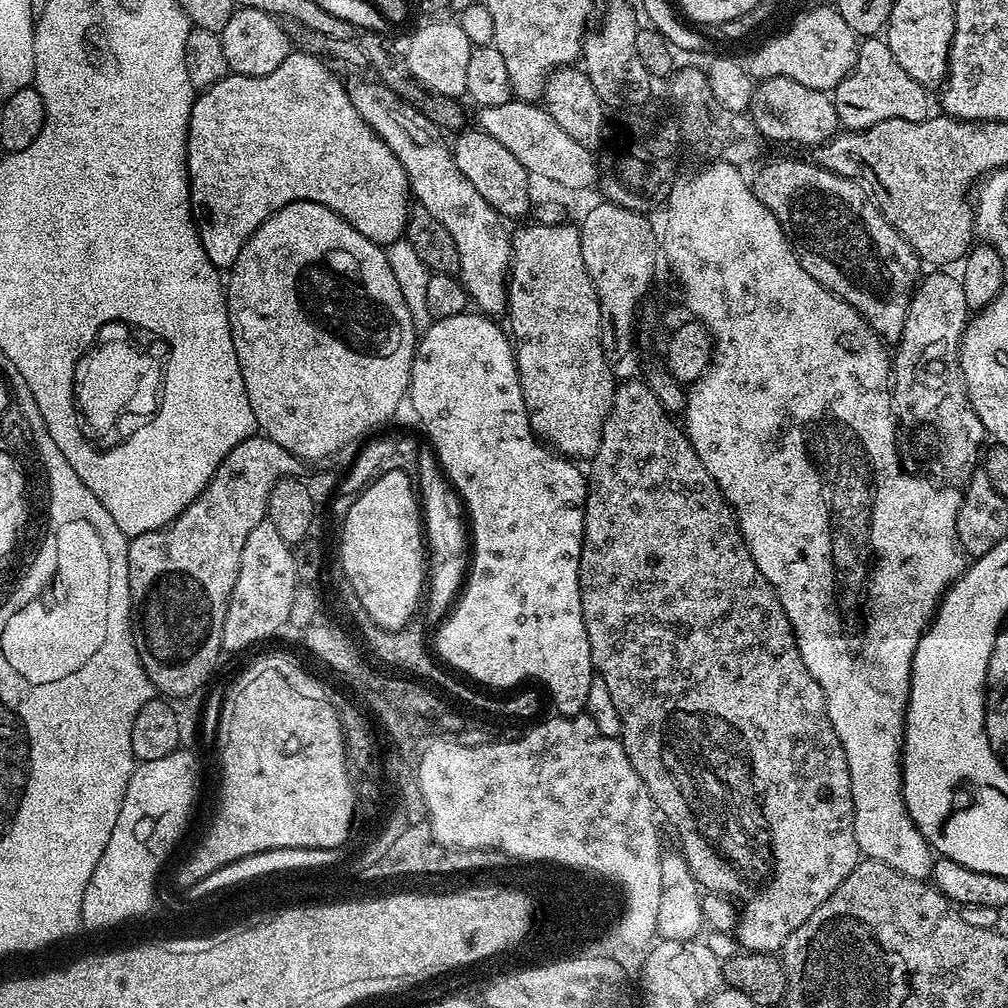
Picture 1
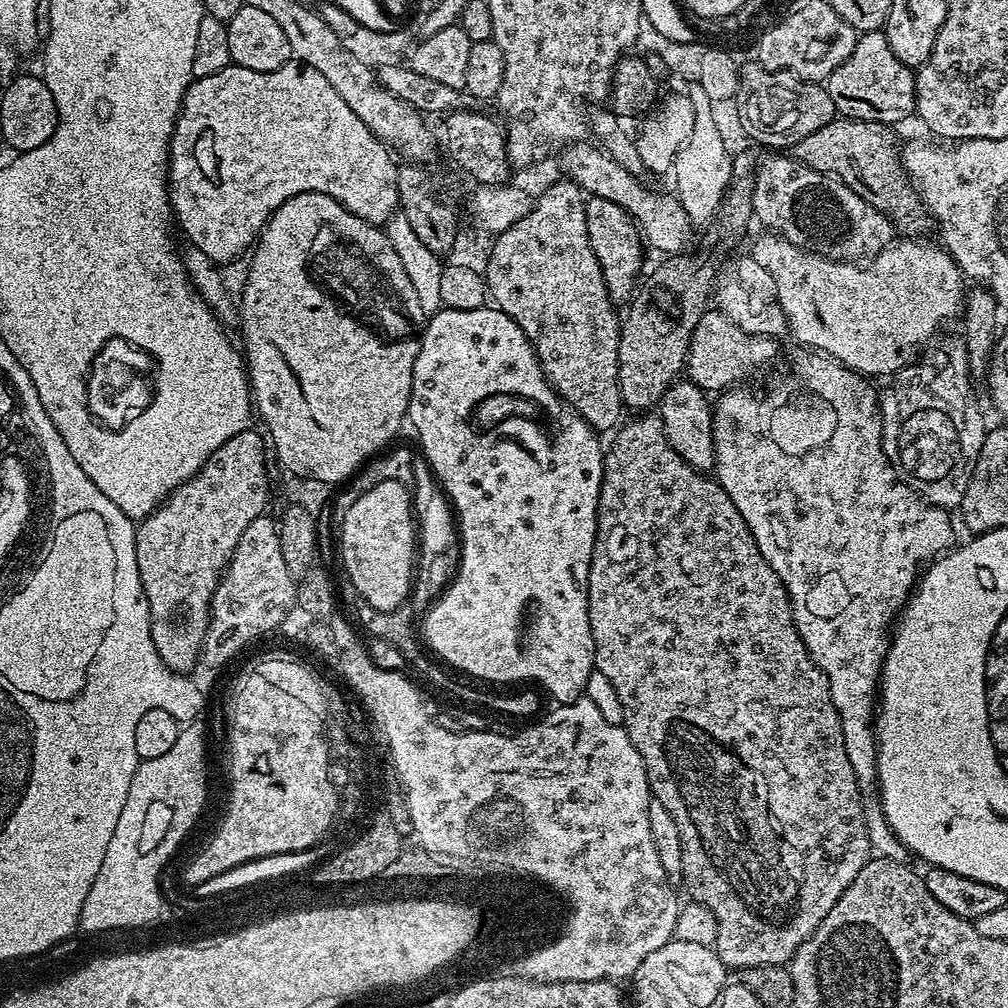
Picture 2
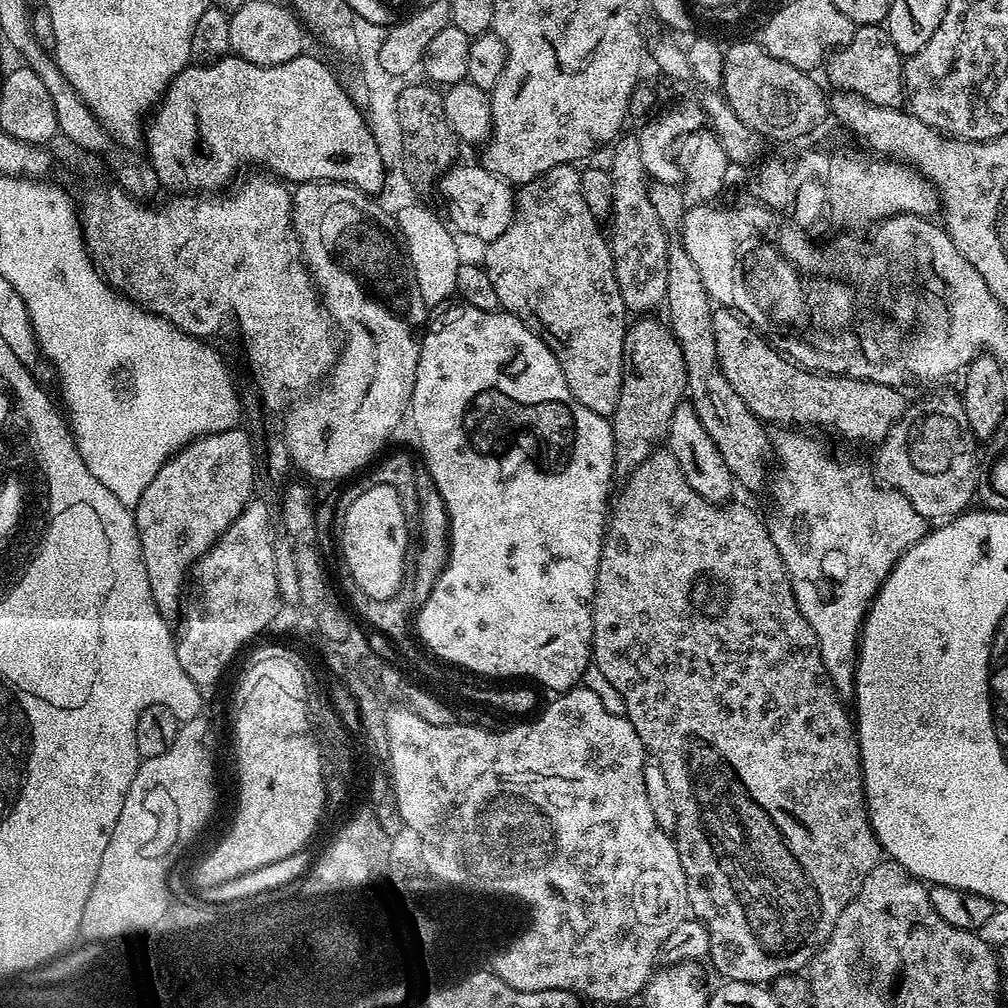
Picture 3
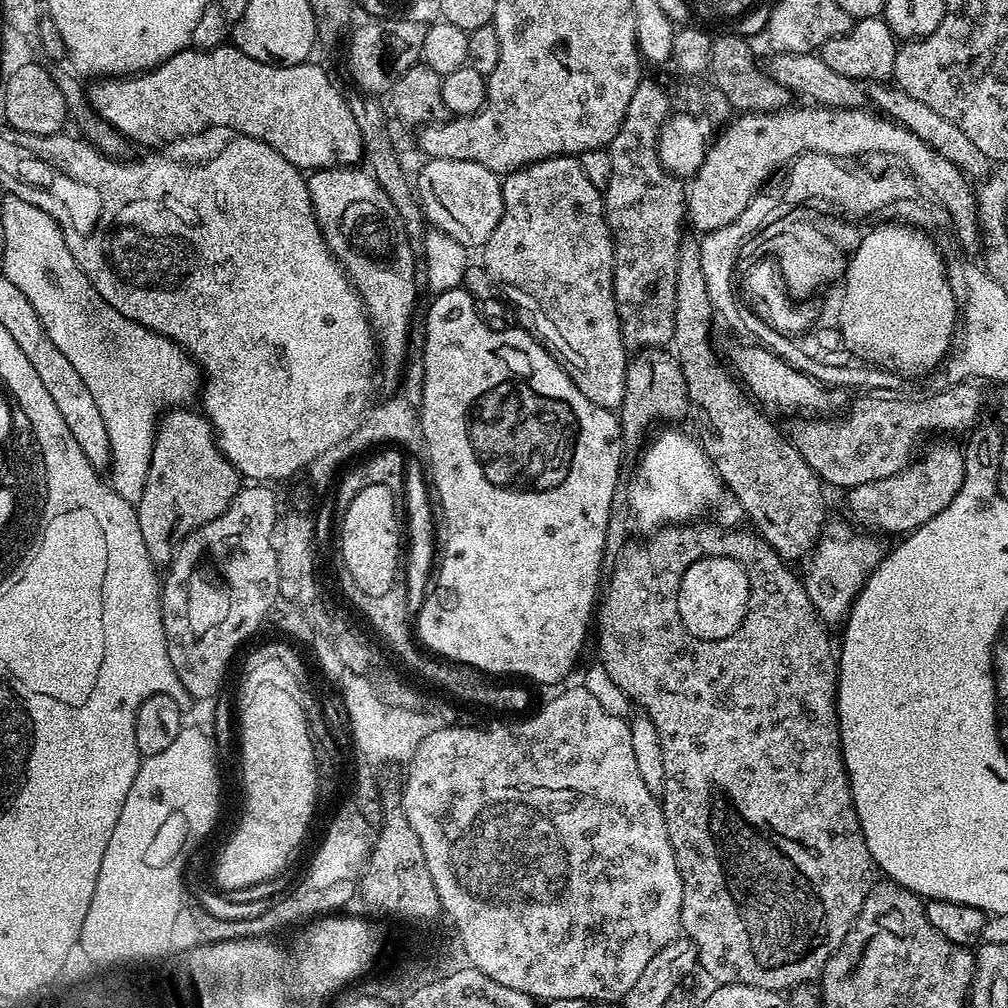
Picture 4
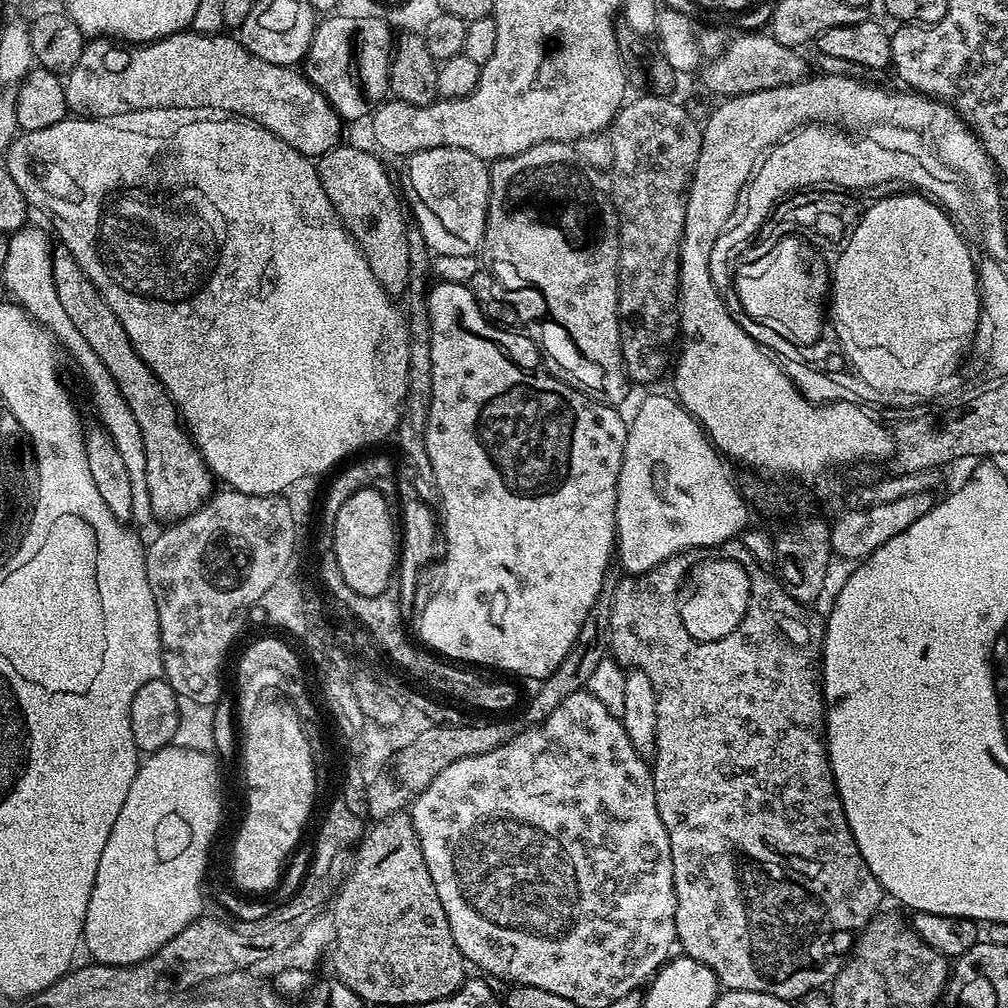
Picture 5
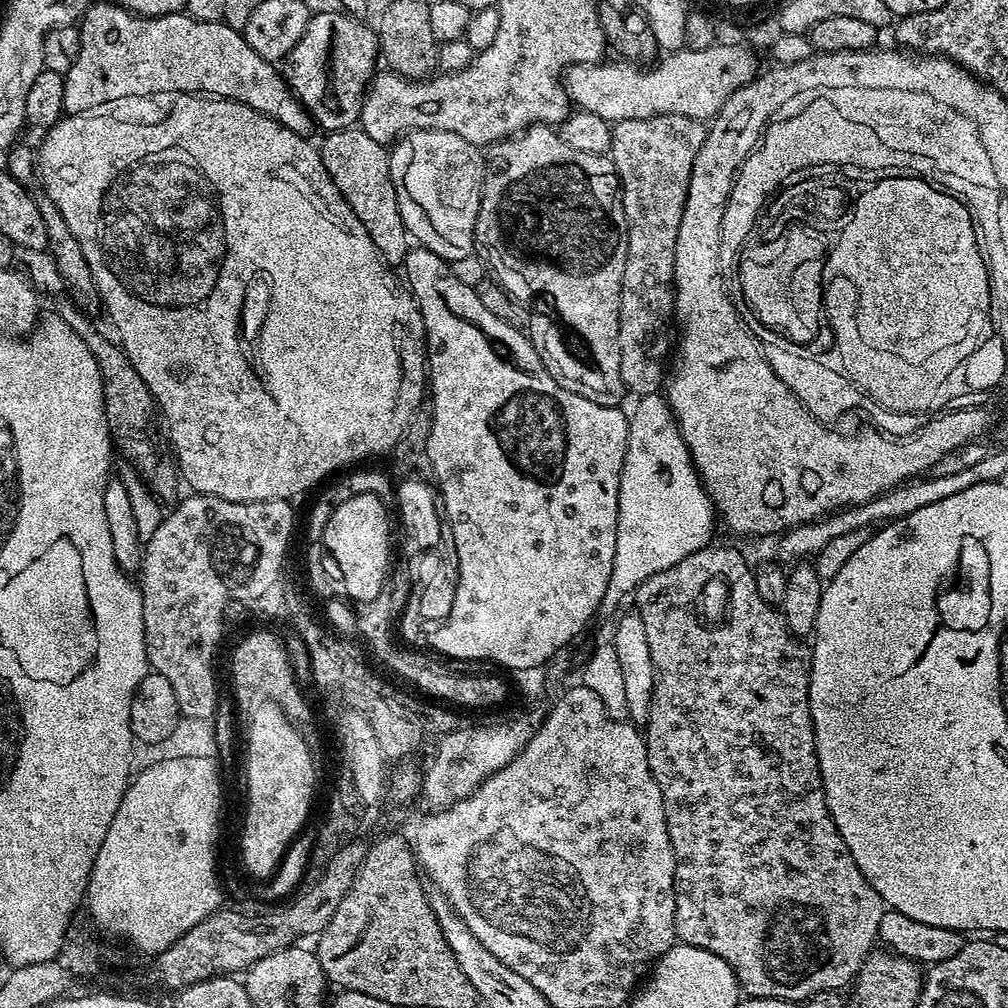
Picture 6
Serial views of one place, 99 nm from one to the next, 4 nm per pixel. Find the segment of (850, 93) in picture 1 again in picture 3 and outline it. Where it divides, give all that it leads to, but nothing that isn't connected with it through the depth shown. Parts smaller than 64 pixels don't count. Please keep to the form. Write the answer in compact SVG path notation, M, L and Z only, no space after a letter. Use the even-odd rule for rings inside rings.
M862 24L845 48L837 48L826 61L828 80L833 89L853 92L879 108L898 108L905 103L904 60L894 46L887 27Z

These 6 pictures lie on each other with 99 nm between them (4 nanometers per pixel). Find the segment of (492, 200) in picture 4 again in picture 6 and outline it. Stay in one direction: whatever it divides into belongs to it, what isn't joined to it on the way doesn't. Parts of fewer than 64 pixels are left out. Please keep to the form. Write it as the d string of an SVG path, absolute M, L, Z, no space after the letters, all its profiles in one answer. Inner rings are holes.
M413 128L391 145L388 165L398 198L398 210L402 214L402 222L406 226L409 237L419 247L428 248L449 262L473 255L485 163L485 153L477 145L466 142L466 138L458 134L450 134L442 130Z

